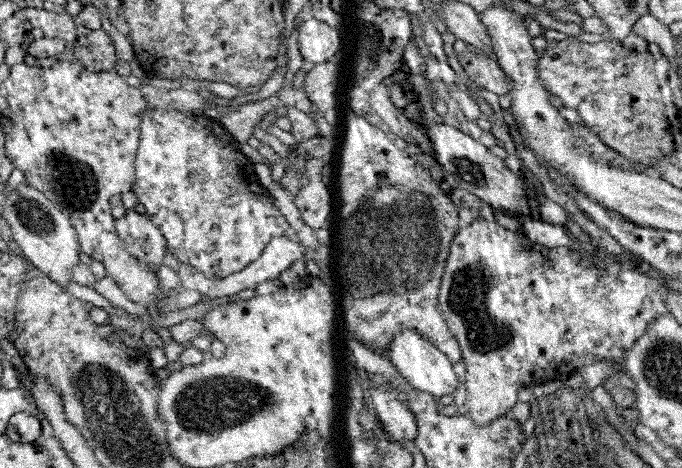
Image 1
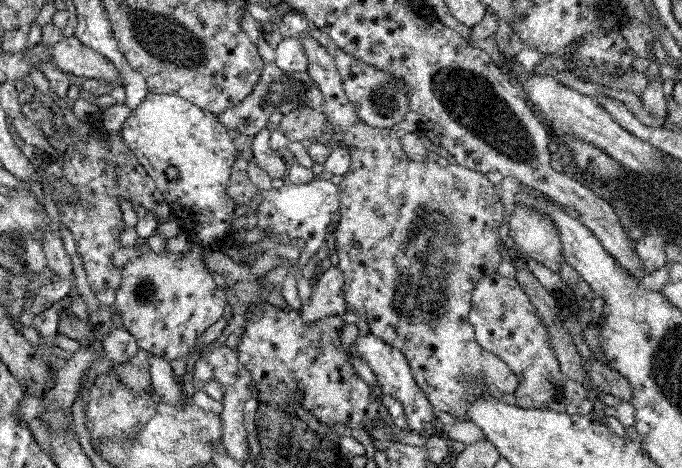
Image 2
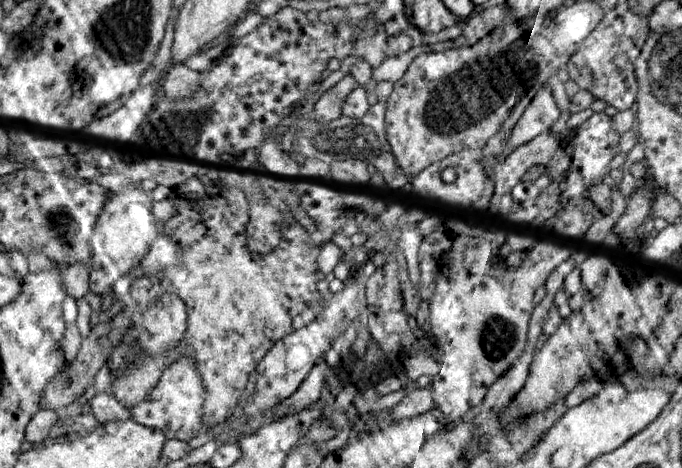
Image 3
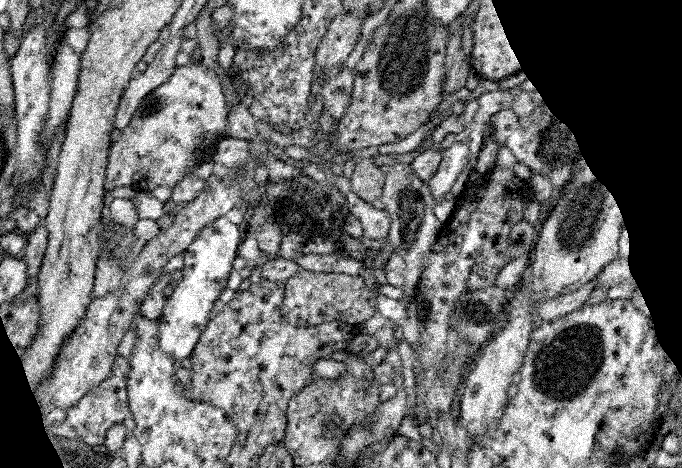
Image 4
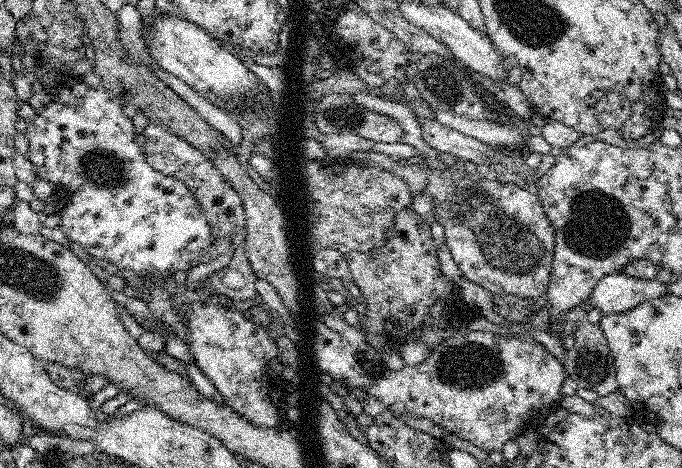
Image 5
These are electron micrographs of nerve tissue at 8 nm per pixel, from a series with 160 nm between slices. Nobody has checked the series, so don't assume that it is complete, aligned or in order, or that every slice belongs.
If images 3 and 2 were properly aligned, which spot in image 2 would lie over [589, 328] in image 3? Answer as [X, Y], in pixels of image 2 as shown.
[53, 287]

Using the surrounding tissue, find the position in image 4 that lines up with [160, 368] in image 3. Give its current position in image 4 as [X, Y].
[223, 459]

